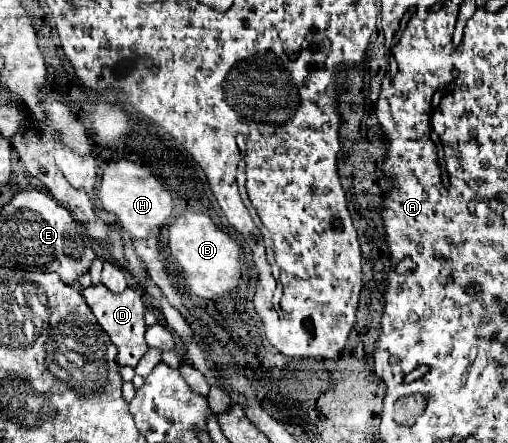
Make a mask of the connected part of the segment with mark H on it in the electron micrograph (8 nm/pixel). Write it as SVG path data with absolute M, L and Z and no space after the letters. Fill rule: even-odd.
M116 160L106 164L100 184L96 188L96 196L100 200L102 210L114 214L122 230L128 232L132 238L148 238L148 234L166 224L172 214L170 192L164 190L162 184L144 166L134 164L130 160Z

